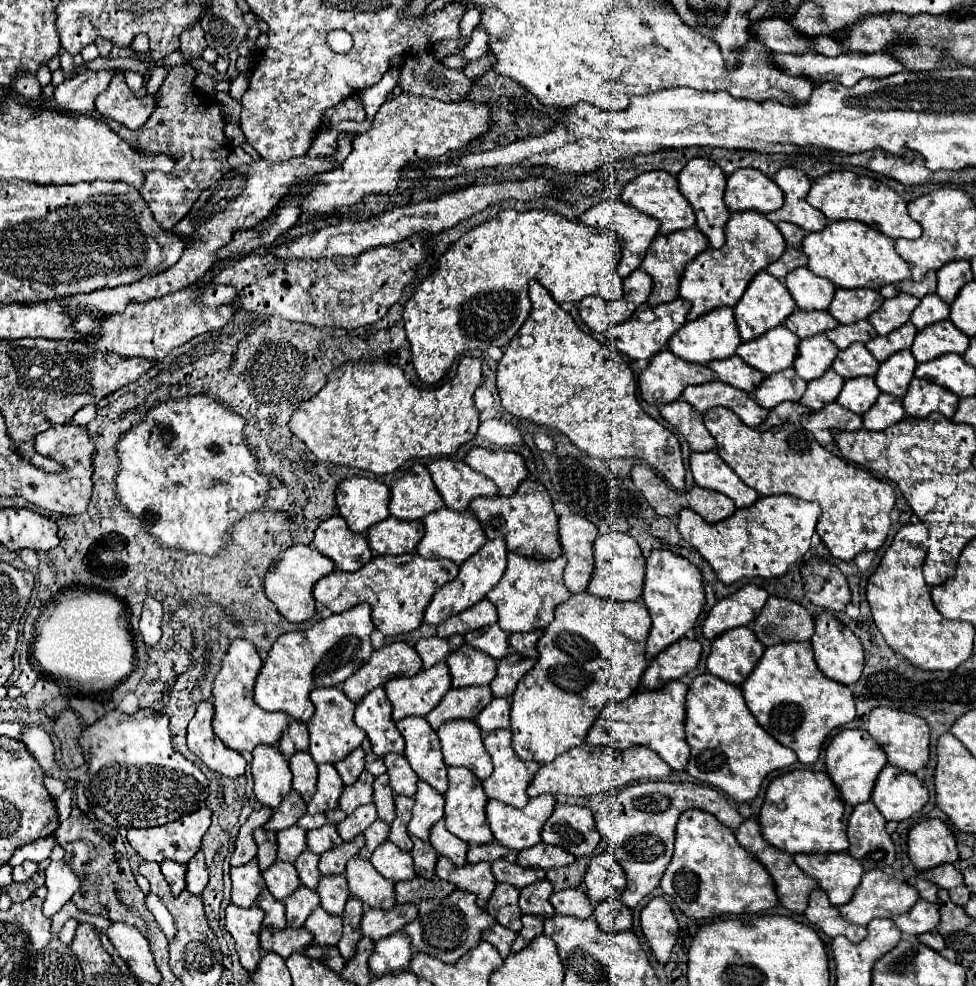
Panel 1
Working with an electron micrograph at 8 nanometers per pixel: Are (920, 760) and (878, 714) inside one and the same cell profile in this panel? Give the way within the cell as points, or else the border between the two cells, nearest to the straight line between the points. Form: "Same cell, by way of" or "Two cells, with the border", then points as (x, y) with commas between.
Same cell, by way of (901, 728)

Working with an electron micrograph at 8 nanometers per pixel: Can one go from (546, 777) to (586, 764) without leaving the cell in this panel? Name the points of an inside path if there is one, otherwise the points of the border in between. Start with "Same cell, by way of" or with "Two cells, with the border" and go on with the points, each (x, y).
Same cell, by way of (550, 772), (564, 770), (569, 762)

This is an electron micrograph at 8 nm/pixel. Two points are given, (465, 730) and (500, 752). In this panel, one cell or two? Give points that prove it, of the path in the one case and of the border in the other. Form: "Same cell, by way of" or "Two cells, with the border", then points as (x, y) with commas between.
Two cells, with the border (482, 781), (485, 781), (493, 773), (493, 761), (491, 755), (486, 751), (483, 742), (484, 734)

